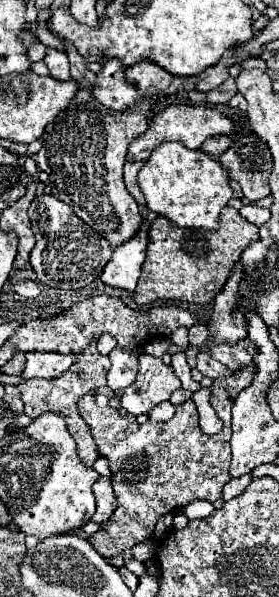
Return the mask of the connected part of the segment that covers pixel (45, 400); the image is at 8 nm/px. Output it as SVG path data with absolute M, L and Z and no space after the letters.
M95 342L91 346L87 346L87 350L83 350L83 354L77 354L77 360L75 364L71 366L71 370L63 372L59 378L53 378L53 380L25 380L21 384L17 384L17 390L21 392L21 400L25 404L25 414L29 418L35 418L47 410L51 412L59 412L65 416L65 422L67 422L67 428L69 428L69 434L75 438L77 442L77 454L79 458L87 464L87 466L93 466L93 462L99 458L97 454L97 446L89 434L89 426L83 422L83 418L77 414L77 400L87 394L89 390L95 390L99 386L105 384L105 376L107 376L107 370L109 370L111 362L107 356L101 356L97 352L97 346Z

